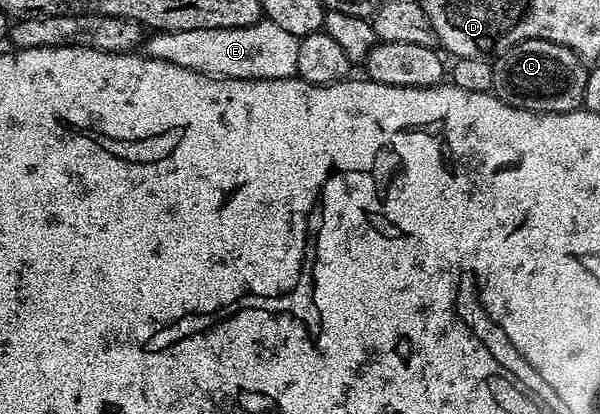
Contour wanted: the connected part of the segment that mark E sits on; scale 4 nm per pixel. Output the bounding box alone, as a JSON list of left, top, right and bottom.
[147,20,299,78]

